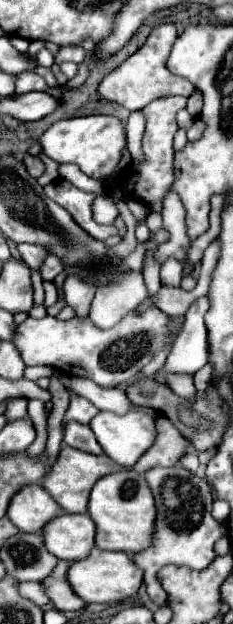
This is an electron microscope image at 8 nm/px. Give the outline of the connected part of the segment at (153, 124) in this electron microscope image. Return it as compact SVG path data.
M164 96L164 98L158 98L142 108L144 118L146 118L146 130L142 136L142 148L144 148L146 160L140 168L134 168L132 172L128 172L128 176L122 182L122 190L124 190L124 194L128 194L128 198L136 198L136 200L146 202L150 206L150 210L162 210L162 198L166 196L168 188L174 182L172 140L178 130L176 112L184 106L186 106L186 98L182 98L182 96Z

